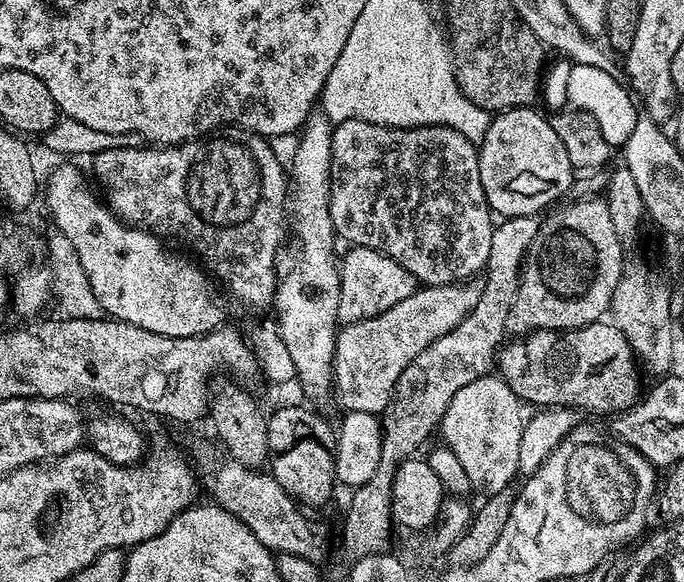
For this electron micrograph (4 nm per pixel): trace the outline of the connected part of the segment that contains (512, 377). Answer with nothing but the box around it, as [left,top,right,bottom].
[498,323,642,414]

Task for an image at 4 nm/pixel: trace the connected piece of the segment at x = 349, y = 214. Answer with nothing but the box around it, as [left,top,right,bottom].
[329,120,494,286]

